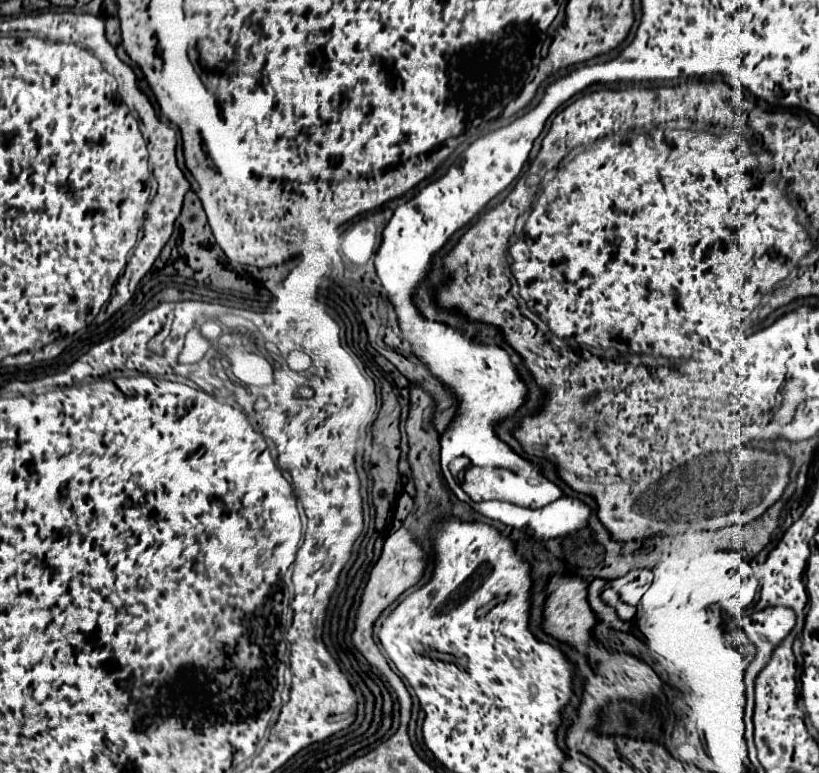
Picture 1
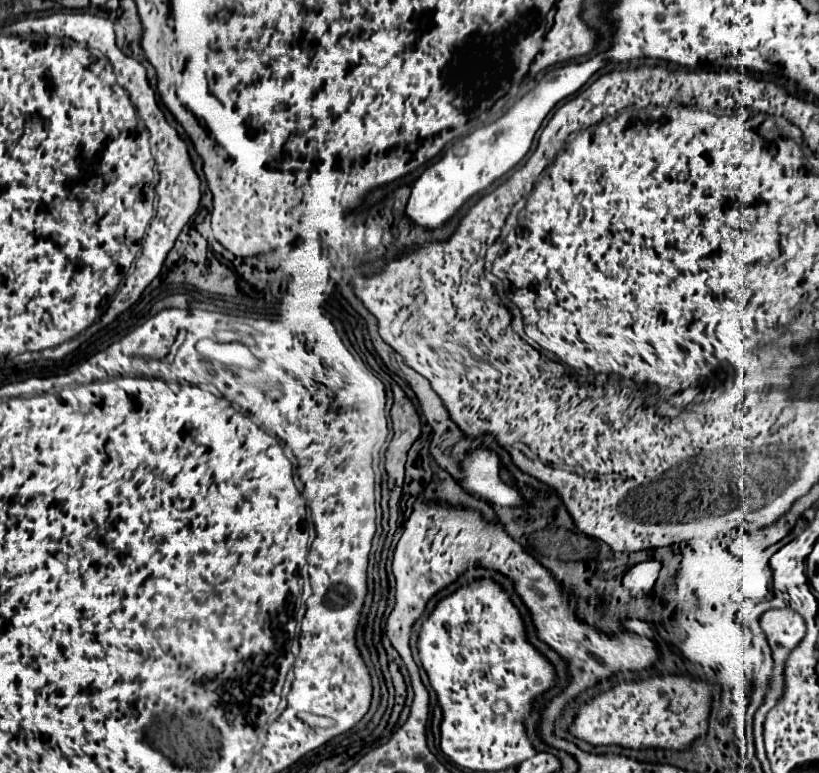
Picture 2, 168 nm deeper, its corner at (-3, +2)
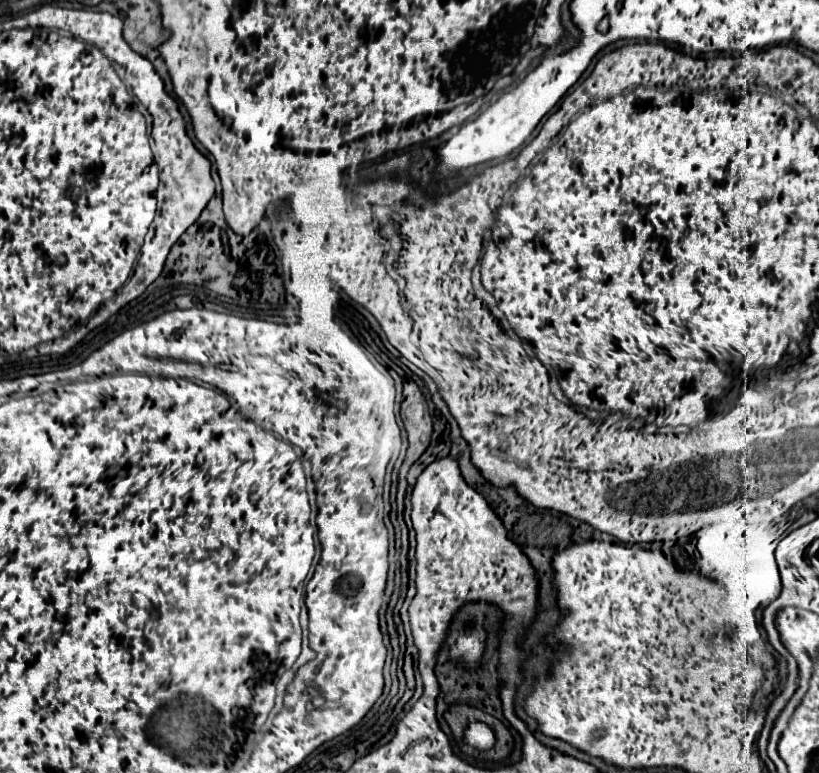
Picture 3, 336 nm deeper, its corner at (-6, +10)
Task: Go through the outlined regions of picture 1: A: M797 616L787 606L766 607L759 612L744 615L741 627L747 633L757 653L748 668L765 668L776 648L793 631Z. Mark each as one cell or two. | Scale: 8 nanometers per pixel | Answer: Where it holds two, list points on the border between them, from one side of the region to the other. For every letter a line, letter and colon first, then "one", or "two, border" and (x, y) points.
A: one

